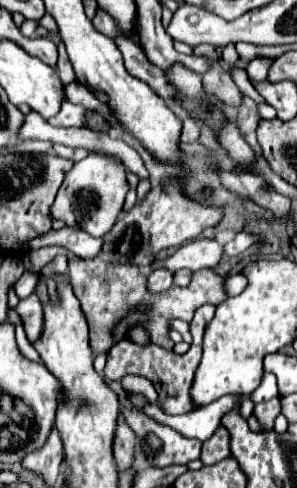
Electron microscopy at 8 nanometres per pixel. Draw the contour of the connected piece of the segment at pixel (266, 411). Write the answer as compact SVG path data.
M278 397L272 399L272 401L266 401L266 403L254 405L254 417L258 419L262 431L272 431L274 429L274 419L278 417L278 413L280 413Z

